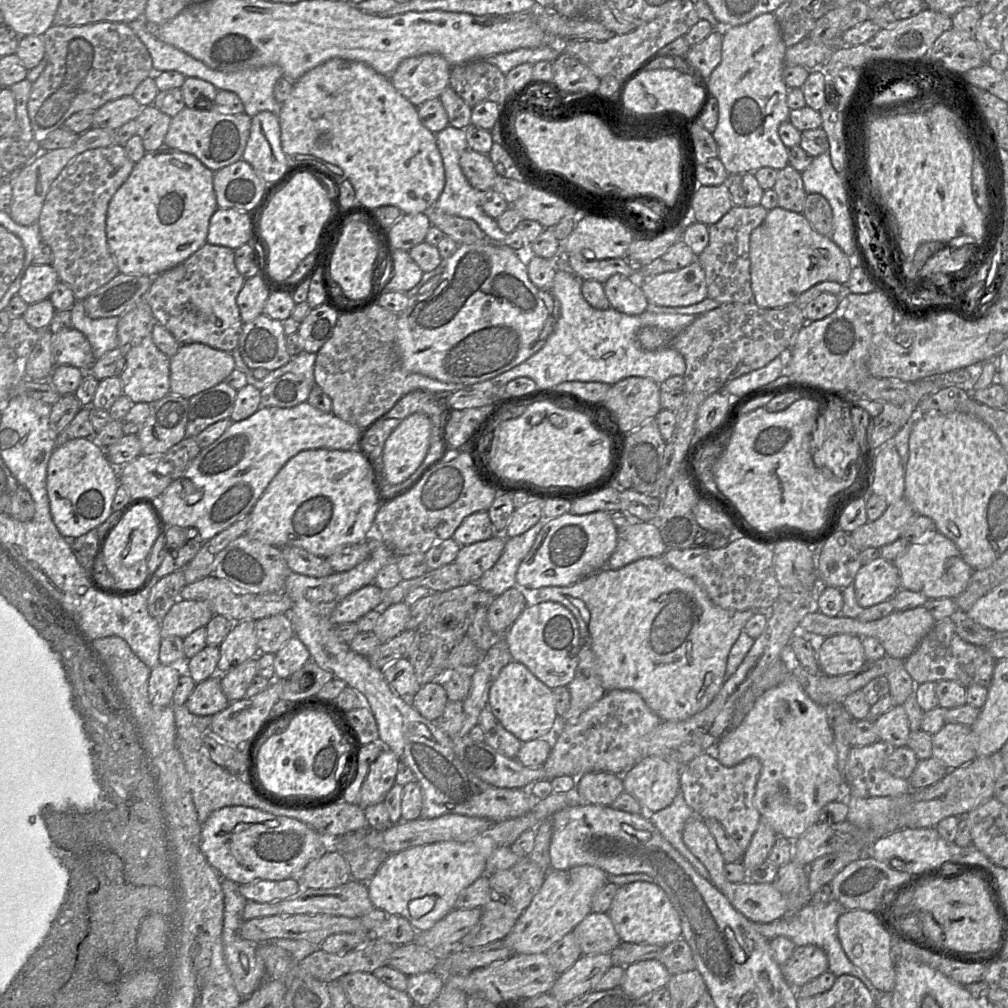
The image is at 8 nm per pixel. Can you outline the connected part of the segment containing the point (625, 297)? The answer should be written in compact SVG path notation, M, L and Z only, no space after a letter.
M614 274L603 283L610 306L628 315L639 315L646 311L648 300L641 284L634 277Z

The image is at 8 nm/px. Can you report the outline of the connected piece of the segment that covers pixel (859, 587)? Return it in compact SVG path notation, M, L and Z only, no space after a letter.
M881 557L862 565L853 585L856 601L862 608L884 602L902 589L898 569L893 562Z

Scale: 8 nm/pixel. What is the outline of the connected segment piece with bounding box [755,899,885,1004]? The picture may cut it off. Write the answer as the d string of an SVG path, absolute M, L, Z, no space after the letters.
M832 899L827 904L813 905L808 903L800 911L792 915L786 915L785 917L766 924L755 923L755 928L759 933L768 939L773 939L777 936L784 936L789 938L796 945L796 947L815 945L823 949L828 959L827 971L833 973L836 977L847 974L860 979L869 990L874 1002L877 1004L882 994L885 992L877 989L871 980L862 972L862 970L852 964L844 952L841 942L839 941L837 920L845 911L847 911L847 909L836 899Z

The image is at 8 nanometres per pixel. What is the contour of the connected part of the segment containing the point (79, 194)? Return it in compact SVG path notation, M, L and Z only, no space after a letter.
M120 145L87 150L74 157L63 168L46 196L38 220L41 238L44 245L48 245L53 252L52 267L60 281L70 287L76 301L84 300L120 273L107 245L106 214L111 198L127 180L134 164L127 157L124 147Z

